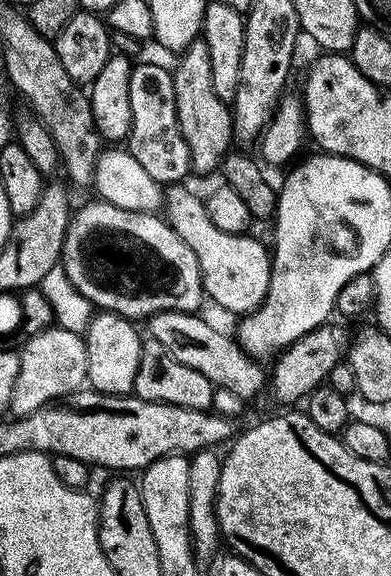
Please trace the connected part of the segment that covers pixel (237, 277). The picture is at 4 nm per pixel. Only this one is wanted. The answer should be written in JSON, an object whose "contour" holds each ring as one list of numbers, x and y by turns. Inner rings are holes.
{"contour":[[186,187,165,190,164,217,176,235,180,235,180,239,192,247,192,255,196,255,196,263,200,267,205,296,210,296,220,308,230,313,255,313,268,295,271,250,267,246,265,249,254,235,228,235,228,231,220,231,220,227,215,227,212,219,208,219,203,198,182,188]]}

